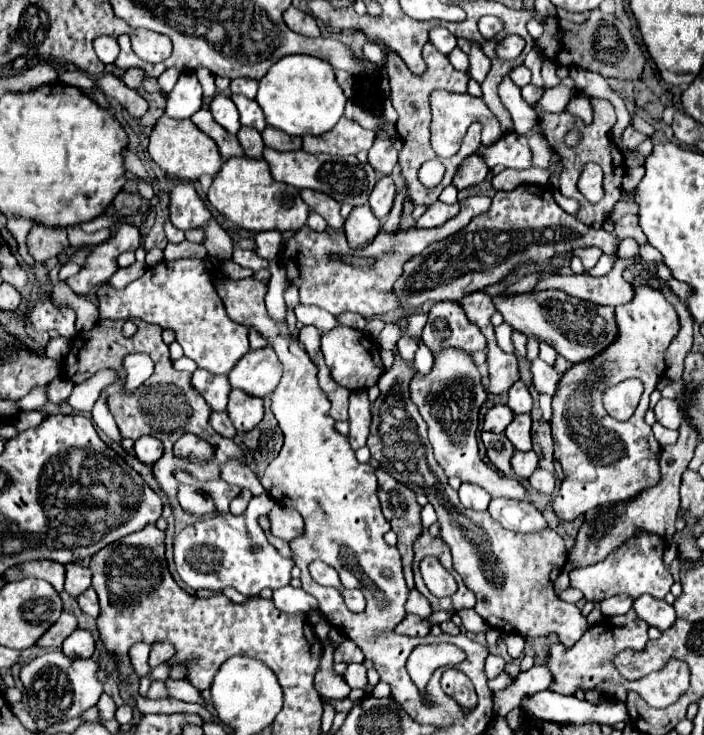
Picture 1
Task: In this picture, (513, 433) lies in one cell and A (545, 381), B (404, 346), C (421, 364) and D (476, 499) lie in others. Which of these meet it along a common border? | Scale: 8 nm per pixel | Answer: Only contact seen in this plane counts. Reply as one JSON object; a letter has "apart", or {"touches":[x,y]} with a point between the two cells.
{"A":"apart","B":"apart","C":"apart","D":"apart"}

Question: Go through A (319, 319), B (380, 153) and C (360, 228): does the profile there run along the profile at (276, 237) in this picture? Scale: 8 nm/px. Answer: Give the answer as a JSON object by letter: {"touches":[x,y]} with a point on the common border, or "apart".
{"A":"apart","B":"apart","C":"apart"}

